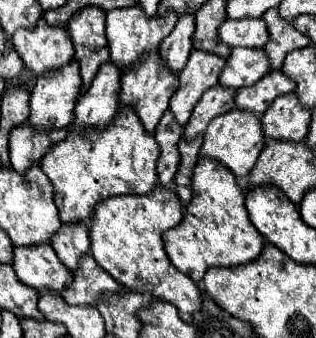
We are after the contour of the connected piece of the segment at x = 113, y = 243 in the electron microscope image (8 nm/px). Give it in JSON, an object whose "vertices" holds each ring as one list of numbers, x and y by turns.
{"vertices":[[155,186,147,196,125,194,101,200,93,208,93,218,89,220,89,240,95,262,121,286,135,292,149,292,153,298,171,302,179,308,179,316,189,322,193,312,201,310,199,286,171,264,161,240,161,234,175,228,181,220,183,206,179,196,169,188]]}

